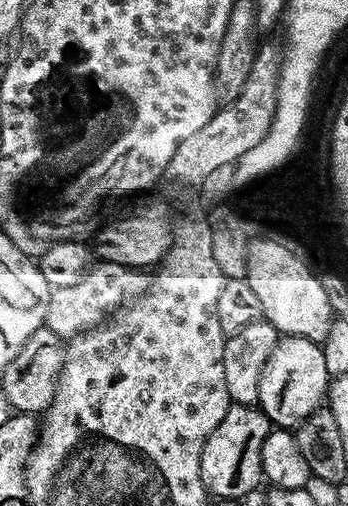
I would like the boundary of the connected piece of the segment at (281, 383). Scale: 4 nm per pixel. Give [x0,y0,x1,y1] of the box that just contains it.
[257,335,329,429]

